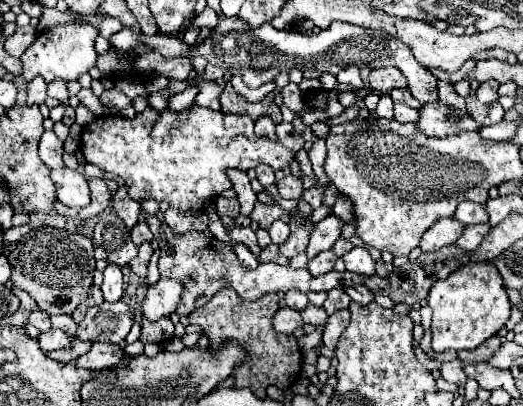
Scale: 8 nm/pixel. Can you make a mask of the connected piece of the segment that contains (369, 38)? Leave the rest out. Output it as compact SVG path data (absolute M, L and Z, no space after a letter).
M223 18L223 22L213 28L211 38L207 42L201 42L199 46L187 46L183 38L169 36L169 34L155 34L155 36L141 36L141 42L145 42L151 50L159 52L167 60L175 56L203 56L207 62L211 62L217 68L223 68L225 72L233 72L243 78L243 82L251 88L257 88L265 82L275 80L279 72L289 72L291 68L317 68L319 72L331 72L337 74L339 70L347 66L369 66L369 68L385 68L395 66L403 72L403 76L409 82L411 94L421 102L429 104L437 100L437 78L423 68L415 56L411 54L411 48L399 38L391 34L383 34L383 30L371 30L355 24L343 24L333 22L327 30L321 30L317 34L301 34L295 30L275 30L271 24L263 24L259 28L249 28L239 18Z

